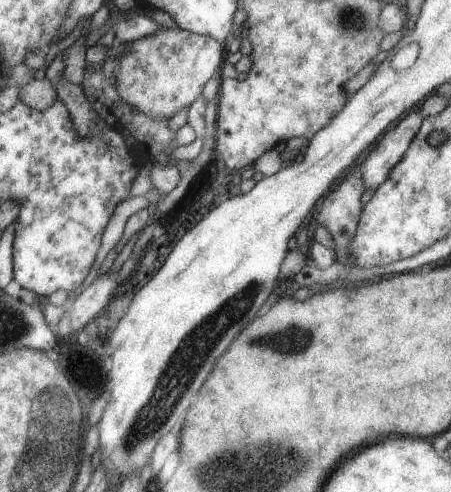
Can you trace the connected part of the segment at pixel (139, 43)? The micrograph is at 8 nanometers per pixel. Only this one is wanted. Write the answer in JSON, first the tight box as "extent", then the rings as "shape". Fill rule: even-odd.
{"extent":[114,27,224,120],"shape":[[[178,27],[162,28],[155,34],[124,45],[123,54],[116,55],[119,58],[114,71],[116,91],[134,110],[156,120],[169,120],[182,109],[188,109],[200,97],[204,85],[210,81],[216,67],[224,61],[224,47],[219,40]]]}

